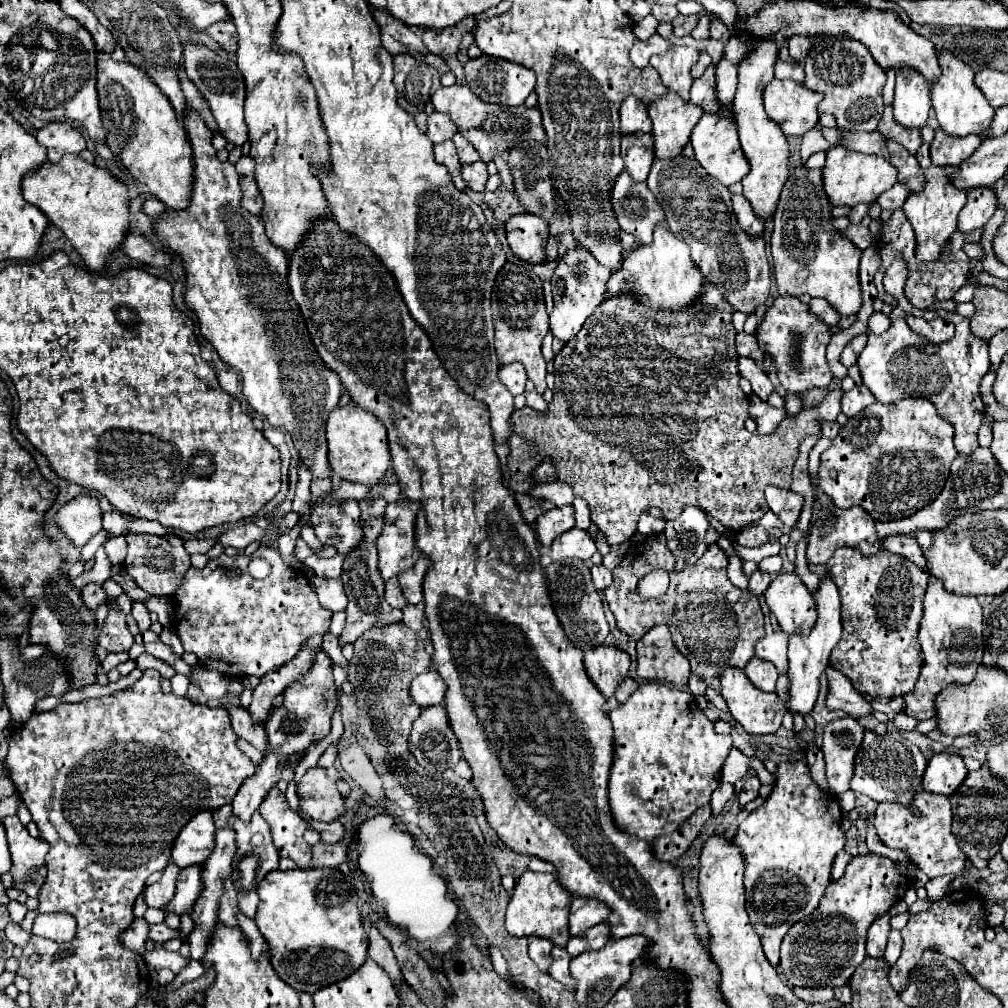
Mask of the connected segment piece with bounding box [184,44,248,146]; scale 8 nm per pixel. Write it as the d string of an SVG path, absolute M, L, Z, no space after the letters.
M188 44L188 46L184 46L184 64L186 64L188 78L196 84L196 88L206 98L220 134L234 146L244 146L244 142L248 140L248 132L246 132L246 124L244 124L244 92L246 92L246 88L244 88L244 78L238 70L236 62L224 52L214 52L204 46Z

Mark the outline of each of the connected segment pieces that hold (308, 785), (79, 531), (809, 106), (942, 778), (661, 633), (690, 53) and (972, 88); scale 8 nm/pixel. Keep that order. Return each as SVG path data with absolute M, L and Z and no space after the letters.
M320 766L310 768L298 782L300 808L314 820L332 822L344 812L344 798L336 788L336 780L326 776L326 770Z
M80 496L62 506L58 512L58 526L76 548L82 548L102 530L102 508L98 498Z
M774 78L764 90L766 112L786 136L804 136L818 124L820 100L820 94L792 80Z
M940 752L928 762L922 788L932 794L952 796L952 792L956 792L956 788L964 782L966 774L968 770L956 752Z
M660 624L638 640L638 676L684 688L690 676L688 660L672 644L668 626Z
M674 46L666 54L652 56L650 66L660 74L662 84L670 92L676 92L684 102L688 102L692 86L690 68L698 62L698 56L698 50L690 46Z
M950 52L938 54L938 62L942 68L942 76L932 84L932 106L936 110L940 128L950 136L968 136L978 134L986 136L992 124L994 108L984 100L984 94L974 84L974 70L966 66L962 60L952 56Z

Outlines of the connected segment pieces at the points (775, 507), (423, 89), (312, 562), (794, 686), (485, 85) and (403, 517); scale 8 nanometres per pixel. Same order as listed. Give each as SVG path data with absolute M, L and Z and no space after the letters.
M768 486L766 488L766 502L768 502L770 510L780 518L780 522L784 522L786 526L794 526L800 516L804 498L800 494L790 492L790 490L780 490L780 488Z
M406 54L394 58L394 86L398 104L412 116L424 110L430 100L430 68L426 62Z
M312 554L304 560L304 566L314 570L314 574L320 578L340 578L342 562L344 562L344 556L340 556L340 554L336 554L332 558L320 558L320 556Z
M826 576L820 584L818 594L814 596L816 606L818 606L818 620L808 636L790 636L790 648L788 648L788 660L790 660L790 686L788 686L788 700L786 700L786 710L790 714L800 714L800 716L810 716L818 690L820 690L820 674L828 668L828 656L832 648L838 644L840 634L842 634L842 622L840 622L840 596L838 588L834 586L832 578Z
M482 54L480 58L468 60L466 66L464 66L464 76L466 76L468 88L478 98L482 98L484 102L502 104L502 106L520 106L520 104L524 104L524 100L528 98L528 94L534 90L534 84L536 84L536 74L532 70L522 68L520 64L512 64L512 62L502 60L502 58L486 56L486 54Z
M398 500L386 506L384 528L376 538L378 548L378 568L384 580L398 576L400 572L414 566L416 540L414 540L414 522L420 502Z

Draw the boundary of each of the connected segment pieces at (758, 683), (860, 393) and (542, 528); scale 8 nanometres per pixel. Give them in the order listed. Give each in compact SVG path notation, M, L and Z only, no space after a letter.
M754 656L754 658L746 664L744 674L748 676L748 680L750 680L756 688L760 688L760 690L764 690L764 692L774 692L774 690L776 690L778 670L774 668L774 664L764 662L764 660L760 660L760 658Z
M864 384L854 386L852 390L844 392L844 396L842 396L842 414L846 418L854 418L860 410L864 410L866 406L870 406L874 402L876 402L876 398L872 396L872 392L868 392L868 388L864 388Z
M560 506L552 508L536 518L536 532L542 546L550 546L554 538L574 528L574 508L572 506Z

